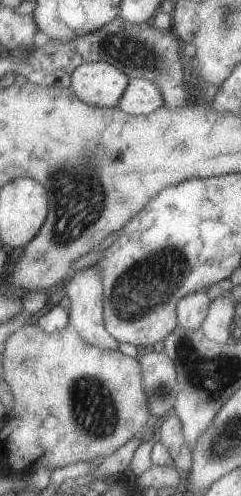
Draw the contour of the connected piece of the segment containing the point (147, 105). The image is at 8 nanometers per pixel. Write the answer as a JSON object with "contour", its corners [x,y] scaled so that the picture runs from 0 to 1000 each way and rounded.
{"contour":[[[552,159],[494,214],[539,232],[614,232],[680,214],[680,192],[639,163]]]}

